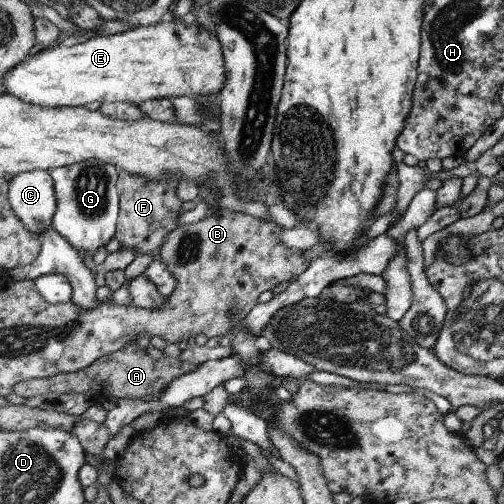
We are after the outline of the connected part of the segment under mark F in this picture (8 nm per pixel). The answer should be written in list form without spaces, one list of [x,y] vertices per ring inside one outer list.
[[[118,170],[115,188],[118,196],[118,214],[114,228],[114,238],[120,248],[133,250],[135,255],[148,254],[156,258],[165,236],[177,225],[177,216],[181,212],[181,201],[175,195],[178,180],[157,180],[151,182],[141,176],[129,176]]]

